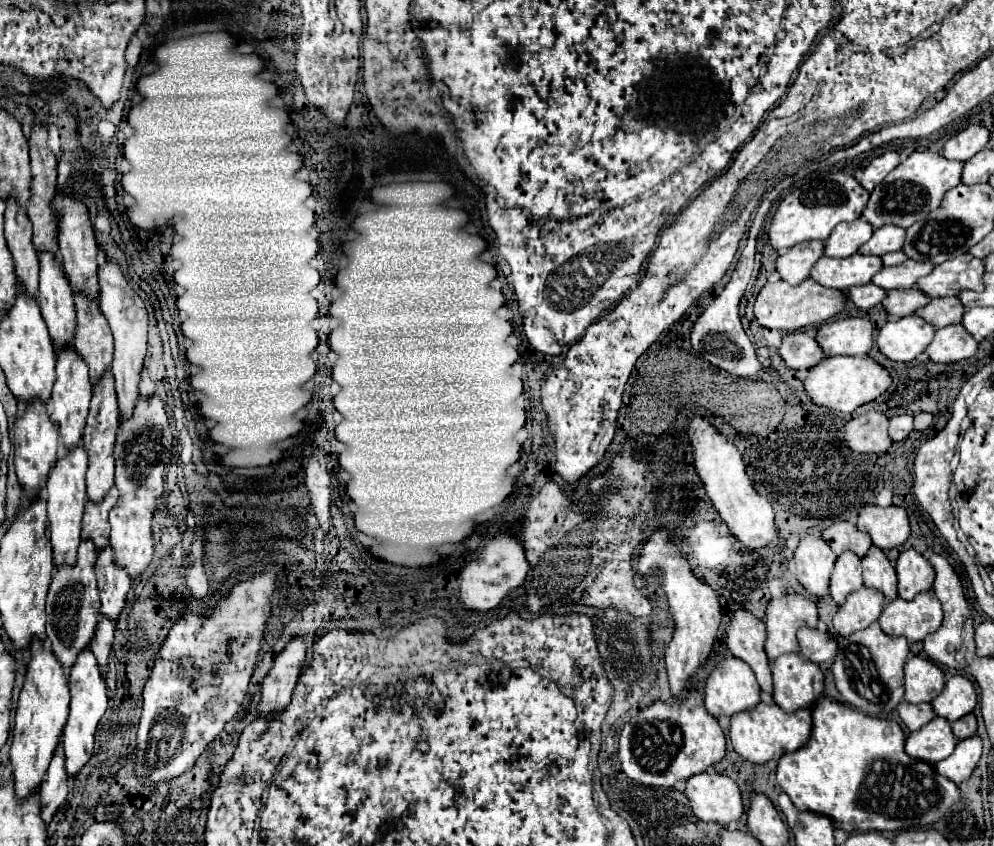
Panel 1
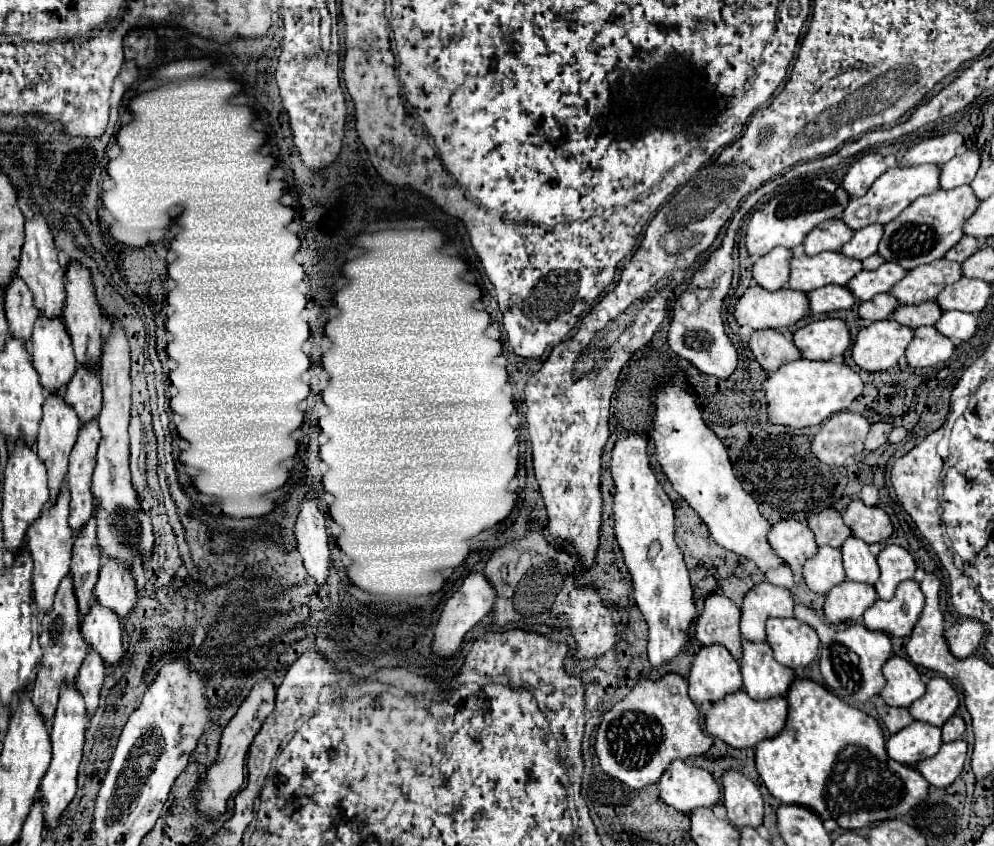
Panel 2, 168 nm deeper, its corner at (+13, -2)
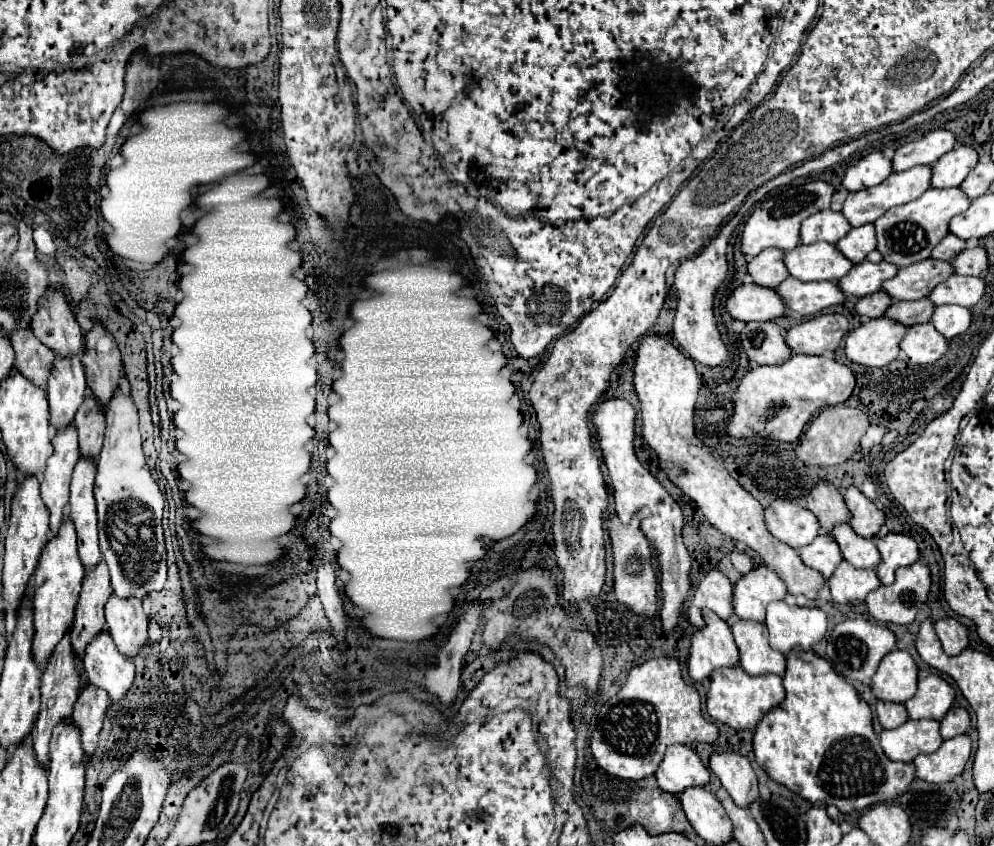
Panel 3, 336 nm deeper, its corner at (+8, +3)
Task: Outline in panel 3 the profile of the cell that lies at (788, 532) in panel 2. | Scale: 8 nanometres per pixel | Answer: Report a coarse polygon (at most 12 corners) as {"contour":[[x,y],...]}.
{"contour":[[774,501],[764,509],[766,529],[800,549],[818,535],[812,511]]}

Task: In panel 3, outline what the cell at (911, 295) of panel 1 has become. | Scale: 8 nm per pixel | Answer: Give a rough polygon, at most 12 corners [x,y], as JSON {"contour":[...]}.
{"contour":[[876,291],[858,299],[856,313],[870,319],[882,317],[892,299]]}

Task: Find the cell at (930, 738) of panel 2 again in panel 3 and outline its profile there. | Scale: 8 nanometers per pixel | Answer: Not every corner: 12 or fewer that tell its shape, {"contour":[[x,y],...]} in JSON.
{"contour":[[908,719],[878,737],[888,759],[910,763],[940,747],[938,721]]}

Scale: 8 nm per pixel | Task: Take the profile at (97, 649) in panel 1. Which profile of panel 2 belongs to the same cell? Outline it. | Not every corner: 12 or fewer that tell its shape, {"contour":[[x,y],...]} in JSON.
{"contour":[[89,650],[75,680],[87,712],[97,710],[105,666]]}

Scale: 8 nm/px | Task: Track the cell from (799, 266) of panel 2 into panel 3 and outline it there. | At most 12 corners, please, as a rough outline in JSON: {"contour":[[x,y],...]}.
{"contour":[[824,241],[784,253],[800,281],[838,281],[852,269],[840,249]]}

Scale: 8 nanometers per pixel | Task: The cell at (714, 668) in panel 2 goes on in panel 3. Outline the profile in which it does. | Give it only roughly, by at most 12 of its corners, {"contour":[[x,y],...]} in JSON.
{"contour":[[708,609],[692,635],[688,673],[696,683],[738,665],[728,623]]}

